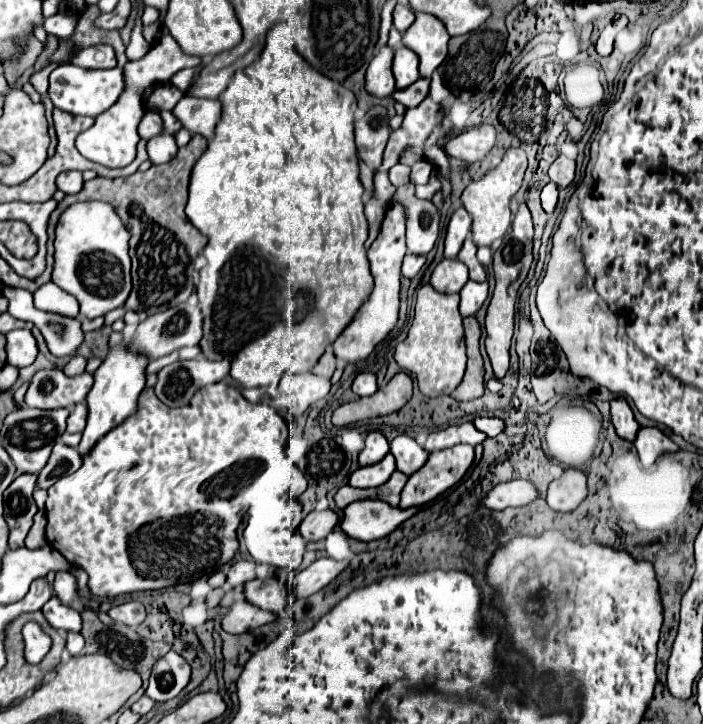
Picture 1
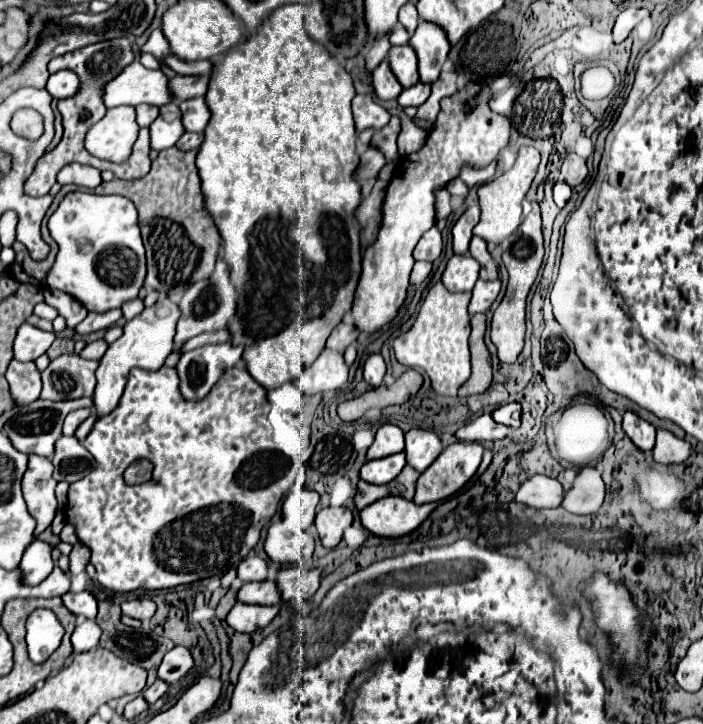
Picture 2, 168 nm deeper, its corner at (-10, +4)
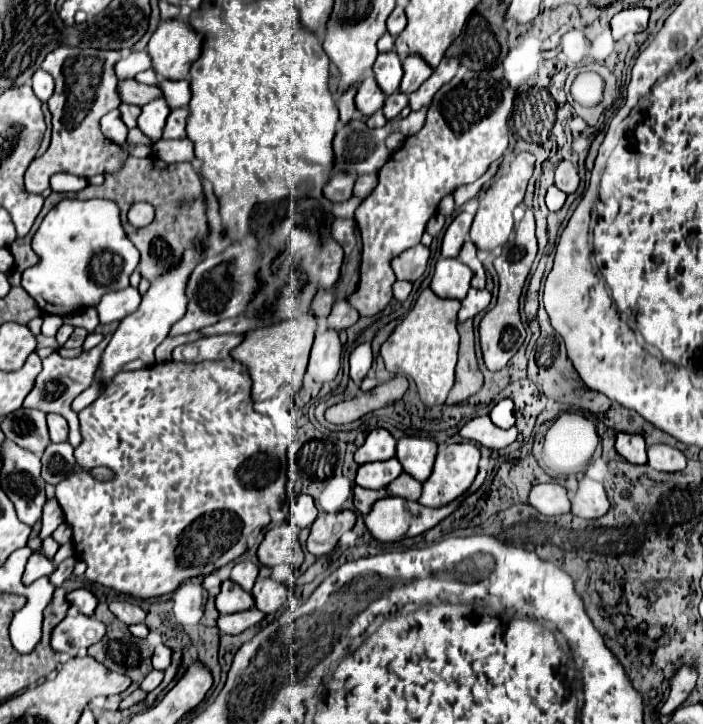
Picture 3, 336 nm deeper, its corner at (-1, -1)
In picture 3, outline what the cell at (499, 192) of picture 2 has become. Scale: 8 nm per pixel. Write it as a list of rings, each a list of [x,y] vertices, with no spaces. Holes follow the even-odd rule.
[[[519,153],[515,157],[515,161],[511,163],[509,173],[499,177],[495,183],[491,183],[491,187],[479,197],[479,211],[477,211],[471,231],[469,231],[469,237],[477,245],[477,249],[493,251],[495,247],[507,243],[507,239],[513,231],[513,209],[523,201],[527,181],[533,173],[533,163],[535,163],[535,157],[531,153]]]

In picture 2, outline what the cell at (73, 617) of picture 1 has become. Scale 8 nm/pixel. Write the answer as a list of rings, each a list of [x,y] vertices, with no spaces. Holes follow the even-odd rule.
[[[84,590],[84,592],[78,592],[78,594],[66,592],[66,594],[62,596],[62,600],[64,600],[66,608],[68,608],[72,614],[76,614],[76,616],[88,616],[90,620],[96,618],[98,604],[96,604],[96,598],[94,598],[90,592],[86,592],[86,590]]]

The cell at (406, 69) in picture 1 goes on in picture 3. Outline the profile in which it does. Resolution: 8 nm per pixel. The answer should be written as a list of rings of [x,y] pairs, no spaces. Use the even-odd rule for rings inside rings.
[[[395,51],[379,53],[379,57],[373,65],[373,71],[375,71],[375,79],[385,95],[393,95],[395,91],[399,91],[403,69],[401,69],[401,59]]]

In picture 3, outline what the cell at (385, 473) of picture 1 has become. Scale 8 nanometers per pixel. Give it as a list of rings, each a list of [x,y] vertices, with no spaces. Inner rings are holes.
[[[395,457],[381,461],[381,463],[379,461],[377,463],[365,463],[365,465],[359,467],[355,483],[359,487],[365,487],[365,489],[383,489],[395,477],[399,477],[401,471],[403,471],[403,467]]]

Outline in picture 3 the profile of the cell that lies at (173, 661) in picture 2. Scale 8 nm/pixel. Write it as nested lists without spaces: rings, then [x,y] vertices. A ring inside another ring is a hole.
[[[157,645],[153,653],[153,667],[157,671],[167,671],[169,665],[171,665],[171,649],[165,645]]]

